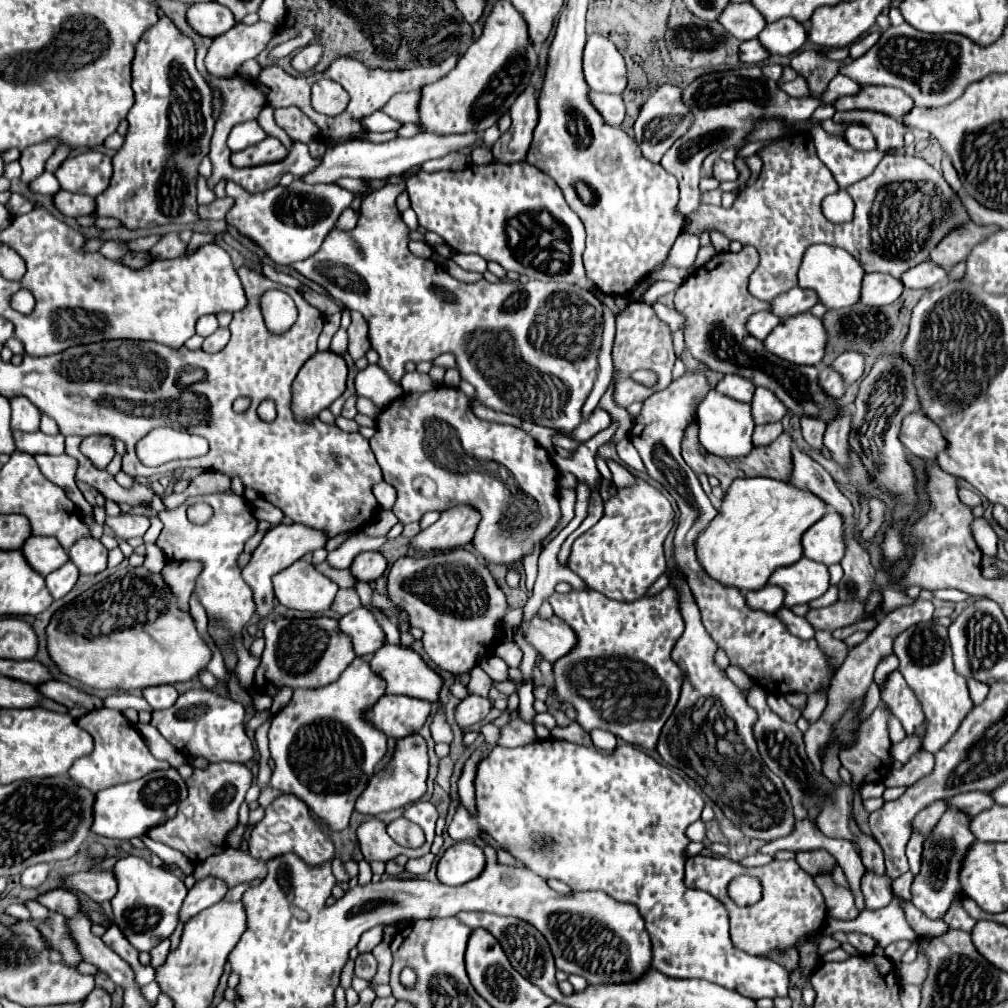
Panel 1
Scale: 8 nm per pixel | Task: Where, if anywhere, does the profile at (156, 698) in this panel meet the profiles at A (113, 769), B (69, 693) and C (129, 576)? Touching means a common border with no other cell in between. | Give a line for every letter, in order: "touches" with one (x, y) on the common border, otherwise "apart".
A: apart
B: apart
C: touches (158, 685)

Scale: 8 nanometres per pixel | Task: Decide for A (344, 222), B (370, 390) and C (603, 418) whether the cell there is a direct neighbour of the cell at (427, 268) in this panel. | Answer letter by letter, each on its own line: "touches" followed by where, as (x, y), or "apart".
A: touches (351, 229)
B: touches (386, 374)
C: touches (575, 427)

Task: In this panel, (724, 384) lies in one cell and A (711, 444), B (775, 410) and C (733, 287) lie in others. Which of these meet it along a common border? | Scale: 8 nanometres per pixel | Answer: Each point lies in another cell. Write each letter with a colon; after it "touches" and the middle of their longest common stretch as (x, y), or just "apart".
A: touches (730, 397)
B: touches (752, 394)
C: touches (742, 377)

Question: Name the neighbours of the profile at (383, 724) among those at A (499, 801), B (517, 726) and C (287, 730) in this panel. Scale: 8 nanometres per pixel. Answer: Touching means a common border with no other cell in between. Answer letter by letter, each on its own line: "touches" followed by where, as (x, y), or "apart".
A: apart
B: apart
C: touches (370, 722)

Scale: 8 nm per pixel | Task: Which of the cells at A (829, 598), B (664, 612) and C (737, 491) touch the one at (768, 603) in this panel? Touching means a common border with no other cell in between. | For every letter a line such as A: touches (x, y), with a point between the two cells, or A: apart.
A: apart
B: apart
C: touches (755, 589)

